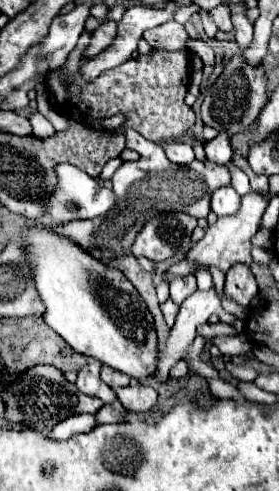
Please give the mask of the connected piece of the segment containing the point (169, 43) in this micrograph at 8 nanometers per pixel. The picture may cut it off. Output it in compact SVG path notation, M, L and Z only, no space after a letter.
M168 21L164 25L152 27L144 31L144 39L152 45L152 47L162 47L166 51L174 51L174 49L182 49L186 47L186 39L188 33L184 29L184 25L176 23L176 21Z

